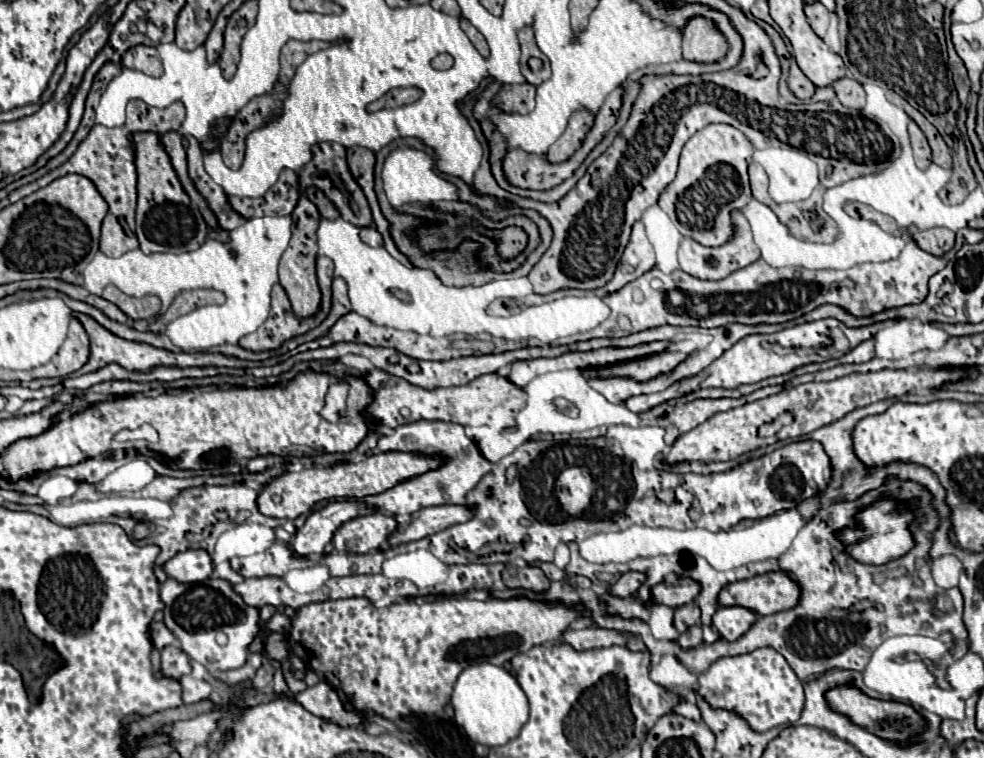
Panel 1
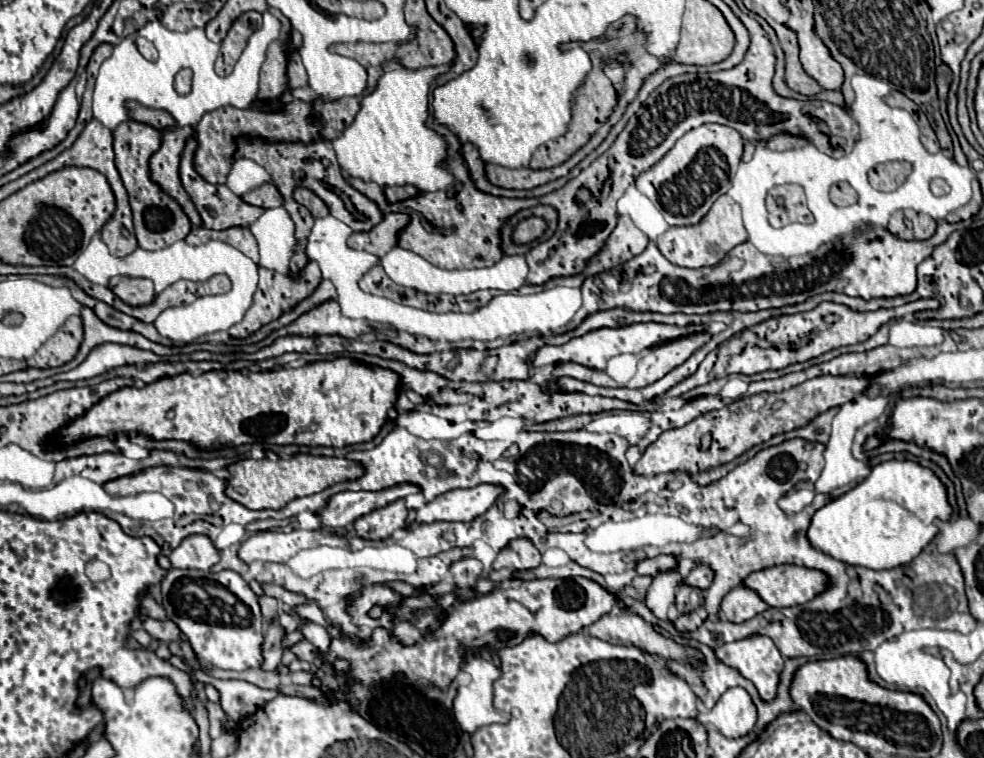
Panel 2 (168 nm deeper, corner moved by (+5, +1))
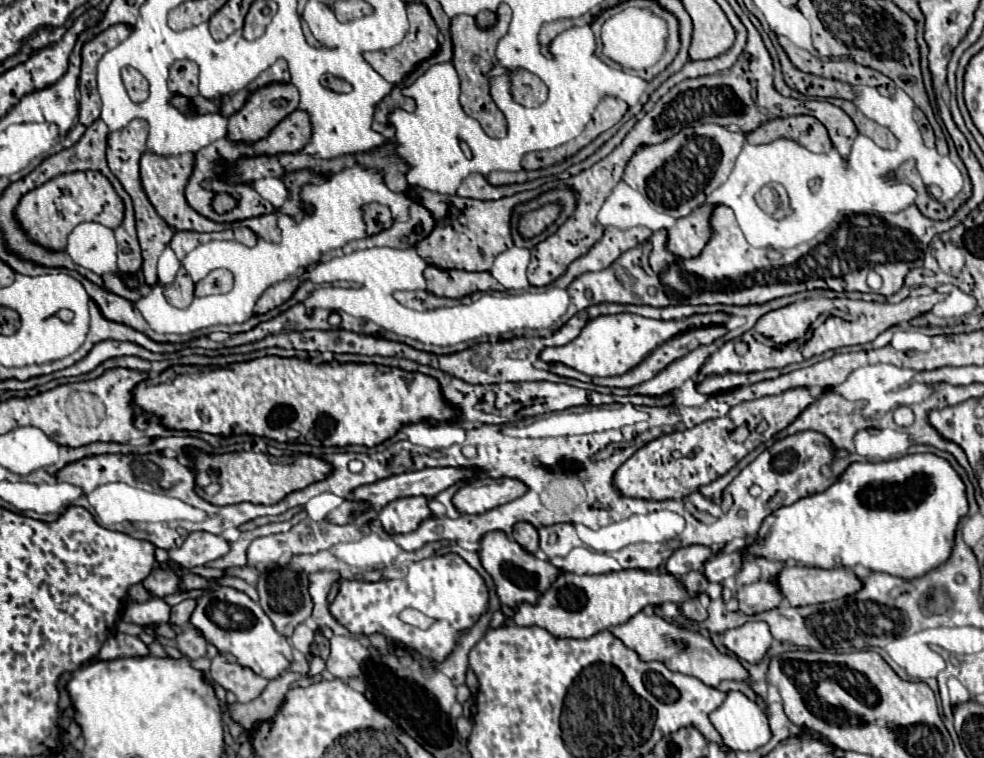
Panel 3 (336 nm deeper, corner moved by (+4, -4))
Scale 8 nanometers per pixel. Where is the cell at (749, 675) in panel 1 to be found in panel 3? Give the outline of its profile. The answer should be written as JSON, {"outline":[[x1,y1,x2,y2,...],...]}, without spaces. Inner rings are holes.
{"outline":[[746,622,744,626,722,634,722,644,728,648,728,652,750,664,762,662,772,646,772,640,774,638,766,622]]}

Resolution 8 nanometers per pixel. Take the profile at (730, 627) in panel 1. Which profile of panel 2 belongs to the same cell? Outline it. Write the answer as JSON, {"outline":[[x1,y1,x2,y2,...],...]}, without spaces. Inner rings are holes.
{"outline":[[739,585,735,589,731,589,721,603,723,613,727,615,729,621,733,623,743,623,755,615,759,615,761,611,765,611,769,605,757,595,757,591]]}

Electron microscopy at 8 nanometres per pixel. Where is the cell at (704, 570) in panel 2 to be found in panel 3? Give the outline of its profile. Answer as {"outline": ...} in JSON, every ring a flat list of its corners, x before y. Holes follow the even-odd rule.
{"outline":[[908,454,896,460,876,462,876,464,854,462,826,492,802,498,792,506,784,506,772,512,764,520,756,544,746,548,746,552,716,554,704,564,702,572,708,582,722,584,724,580,732,578,740,570,742,562,750,556,764,556,782,562,794,560,818,568,832,568,834,560,840,558,846,568,860,564,872,572,886,572,910,580,924,576,928,570,948,560,958,520,966,512,968,512,966,486,960,480,960,476,954,472,954,468,940,456]]}

